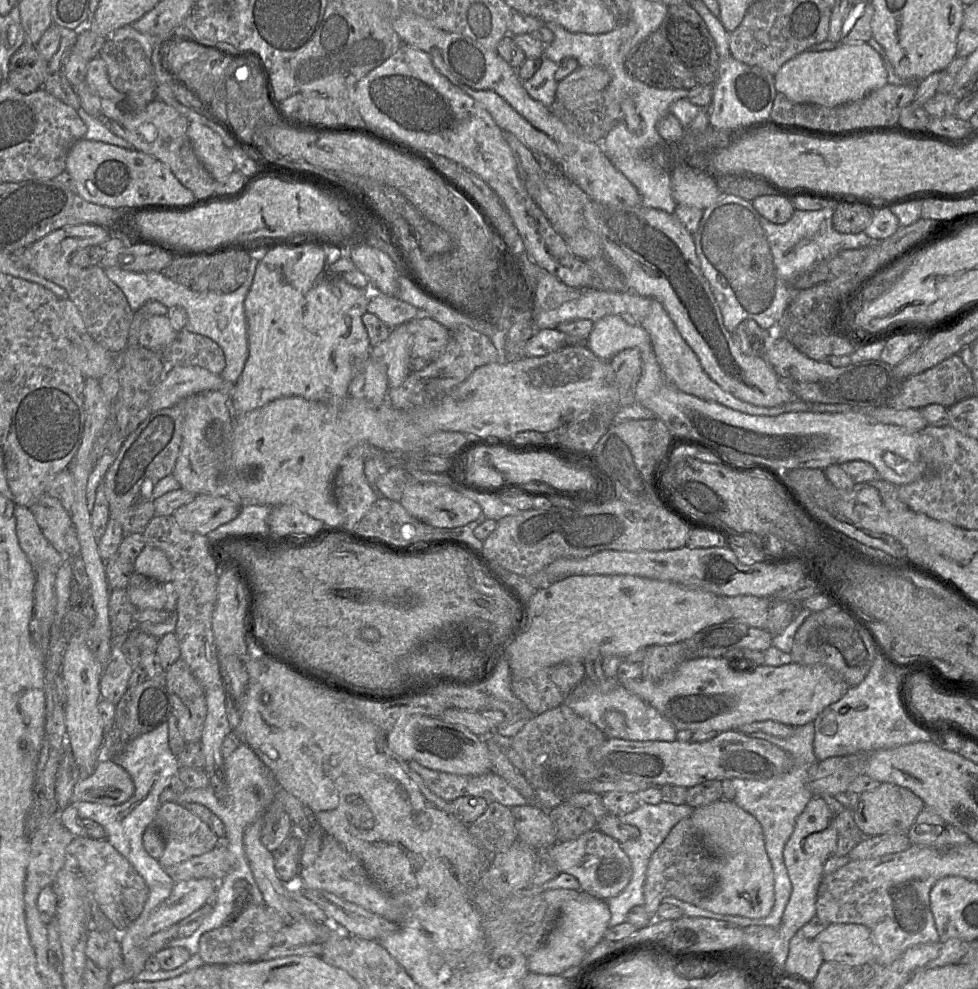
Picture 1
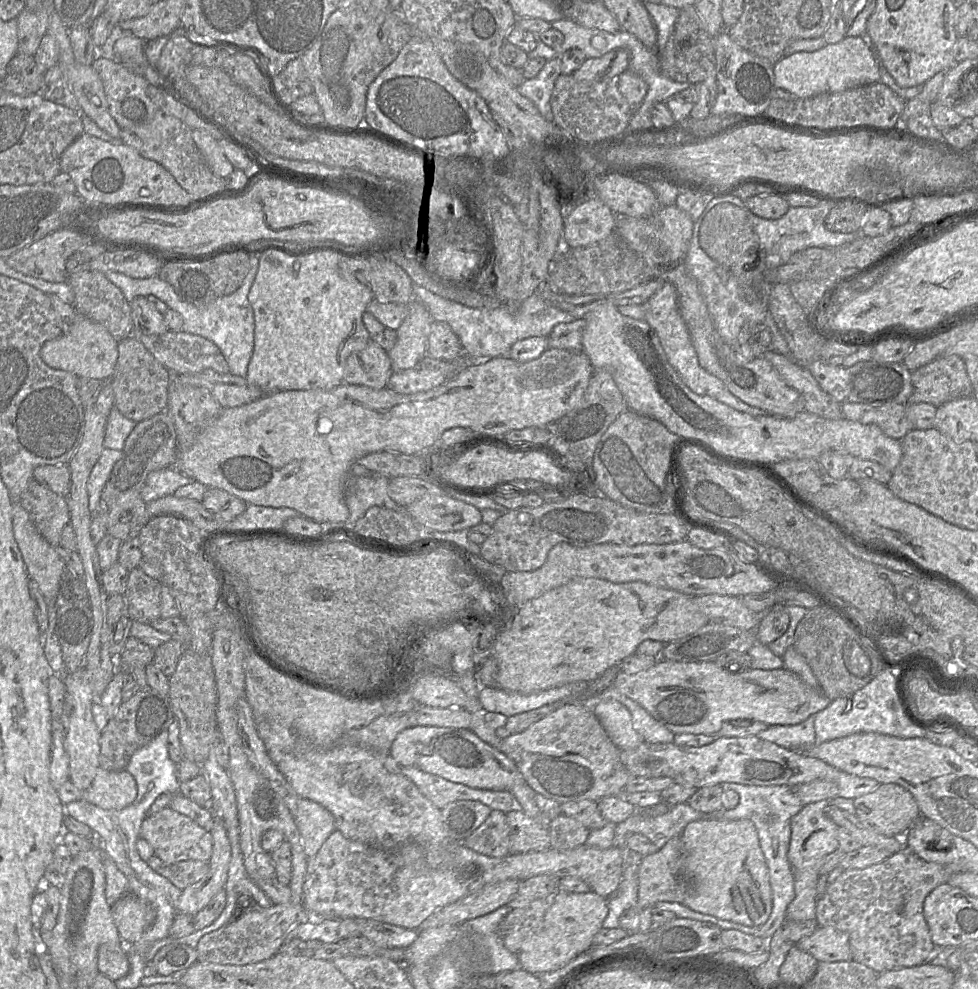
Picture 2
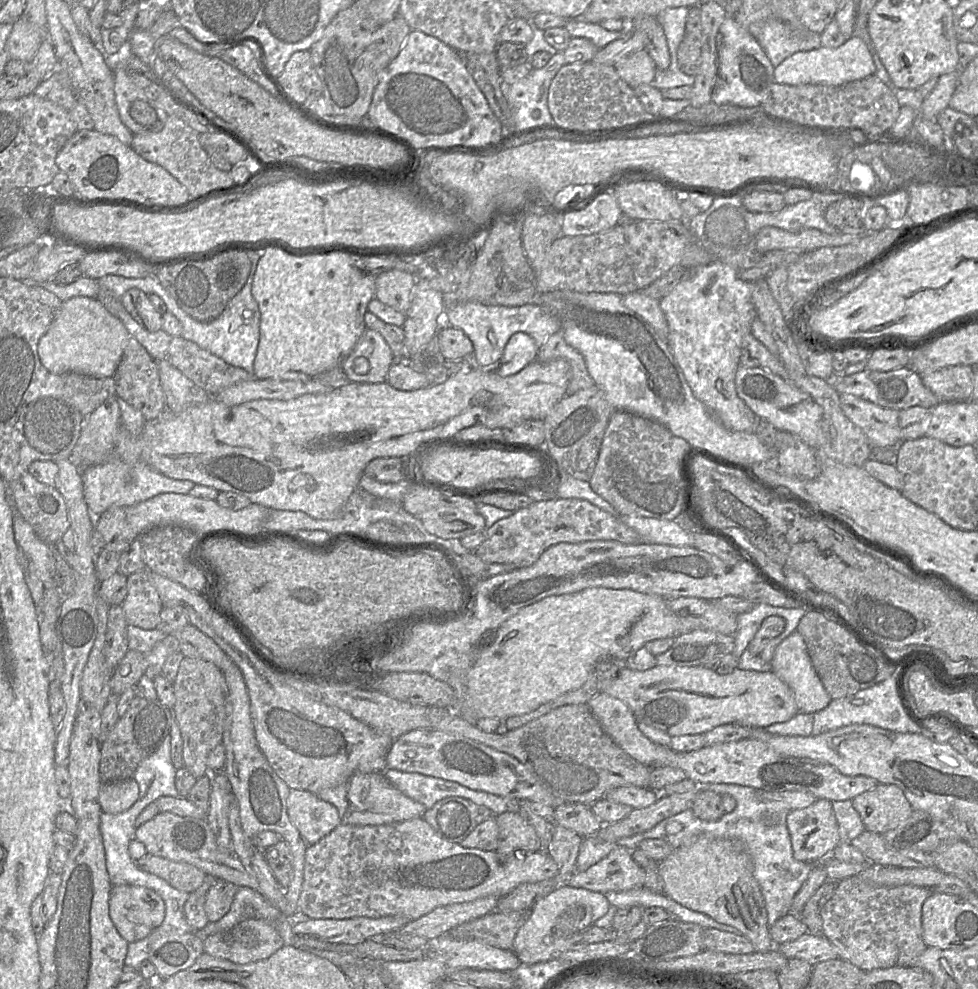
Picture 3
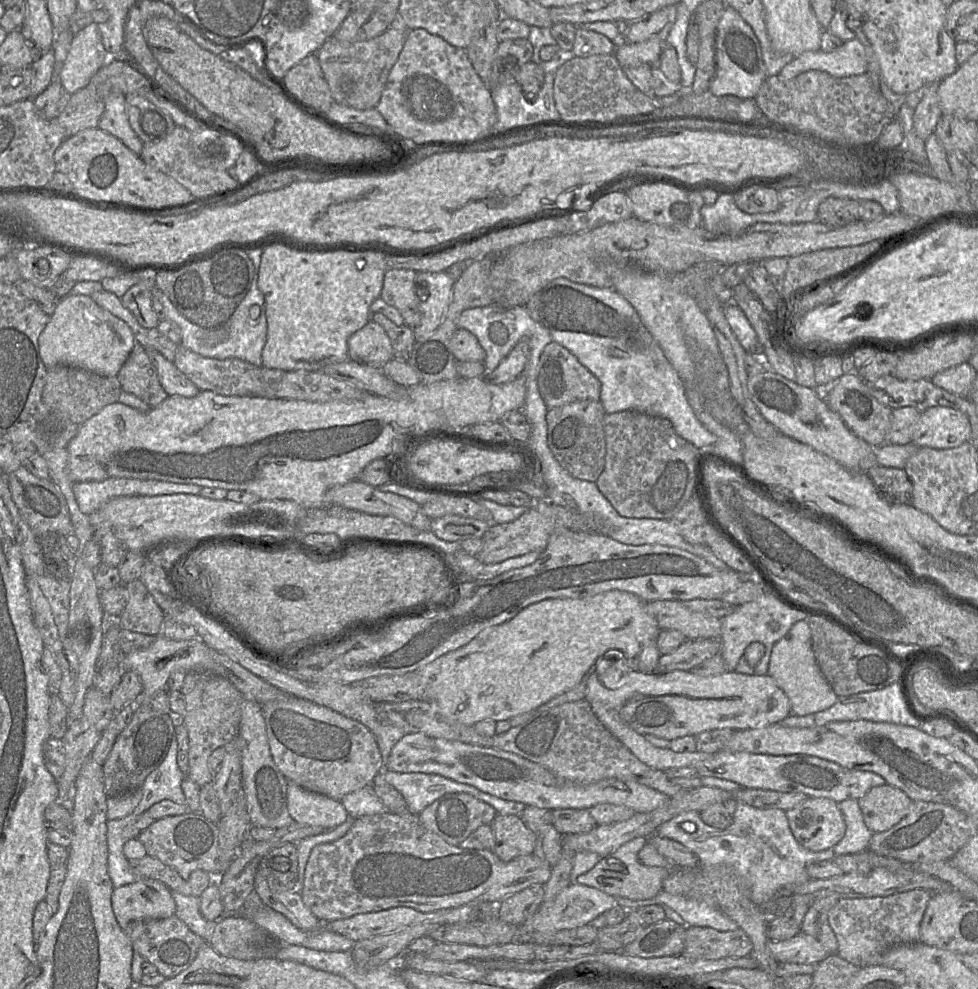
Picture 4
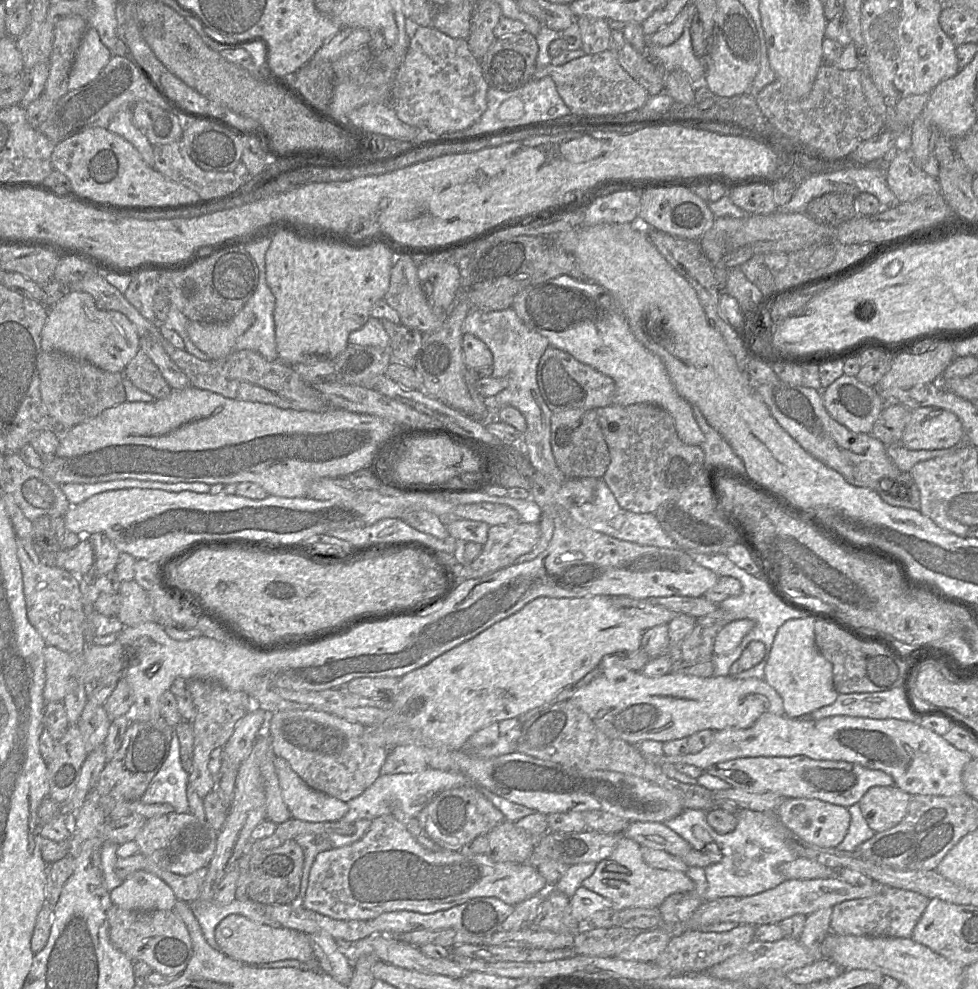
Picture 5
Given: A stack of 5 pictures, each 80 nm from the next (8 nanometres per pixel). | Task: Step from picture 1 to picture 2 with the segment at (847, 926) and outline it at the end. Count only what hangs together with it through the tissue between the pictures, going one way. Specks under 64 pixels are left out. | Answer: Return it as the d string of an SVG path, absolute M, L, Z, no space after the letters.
M830 926L818 927L811 935L799 940L796 945L815 957L818 962L852 960L849 935Z

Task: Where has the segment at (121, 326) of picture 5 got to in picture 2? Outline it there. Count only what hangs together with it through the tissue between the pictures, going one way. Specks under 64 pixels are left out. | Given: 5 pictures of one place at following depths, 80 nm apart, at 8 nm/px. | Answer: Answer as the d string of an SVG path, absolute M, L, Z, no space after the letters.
M77 314L68 331L43 344L41 358L49 367L70 372L77 377L109 380L118 358L118 341L101 324Z

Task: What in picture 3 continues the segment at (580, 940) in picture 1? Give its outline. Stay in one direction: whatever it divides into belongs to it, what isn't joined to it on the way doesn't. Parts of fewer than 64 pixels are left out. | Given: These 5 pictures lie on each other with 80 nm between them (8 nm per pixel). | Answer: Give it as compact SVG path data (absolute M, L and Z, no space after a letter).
M560 884L529 910L526 921L515 936L512 951L524 964L536 964L558 958L572 945L580 943L580 934L603 917L610 906L605 894Z

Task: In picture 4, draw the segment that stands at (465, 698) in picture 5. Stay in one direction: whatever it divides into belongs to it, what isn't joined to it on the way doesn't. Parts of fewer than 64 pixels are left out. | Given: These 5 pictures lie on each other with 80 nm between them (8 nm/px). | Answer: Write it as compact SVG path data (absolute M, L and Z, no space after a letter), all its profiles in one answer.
M610 590L585 598L544 599L531 604L521 610L512 619L503 624L494 625L482 630L466 645L442 655L418 669L416 672L420 676L425 689L424 701L432 704L442 715L469 726L473 726L477 722L483 720L494 720L496 722L509 720L517 715L532 711L555 696L577 686L583 677L587 673L591 672L597 659L605 652L617 650L620 651L626 658L636 658L645 646L649 645L653 641L656 641L662 630L658 626L656 620L647 612L646 603L647 602L644 602L633 593L620 590Z

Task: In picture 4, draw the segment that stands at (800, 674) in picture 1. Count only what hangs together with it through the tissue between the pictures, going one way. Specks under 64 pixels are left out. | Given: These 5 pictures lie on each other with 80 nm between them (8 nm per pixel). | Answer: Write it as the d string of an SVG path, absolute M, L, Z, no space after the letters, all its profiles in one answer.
M603 654L594 664L587 681L586 698L590 702L600 702L616 710L621 719L641 735L652 734L669 741L684 736L696 736L714 729L734 729L736 731L759 728L780 723L791 714L788 696L768 674L748 675L735 670L714 676L700 676L686 670L675 670L660 674L629 671L619 677L619 669L612 657Z

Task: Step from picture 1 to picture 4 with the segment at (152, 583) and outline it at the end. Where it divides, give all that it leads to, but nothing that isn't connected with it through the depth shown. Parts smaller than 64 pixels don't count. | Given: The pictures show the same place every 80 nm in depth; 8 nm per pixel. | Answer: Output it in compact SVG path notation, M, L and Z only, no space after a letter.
M140 579L125 584L128 601L119 616L122 629L147 635L160 635L164 613Z

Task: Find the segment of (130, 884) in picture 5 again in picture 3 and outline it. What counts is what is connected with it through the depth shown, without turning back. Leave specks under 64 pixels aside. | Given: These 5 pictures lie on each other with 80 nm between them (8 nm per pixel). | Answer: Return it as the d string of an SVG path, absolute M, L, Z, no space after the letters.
M135 885L112 886L109 916L121 937L133 943L148 937L162 924L165 904L152 889Z

